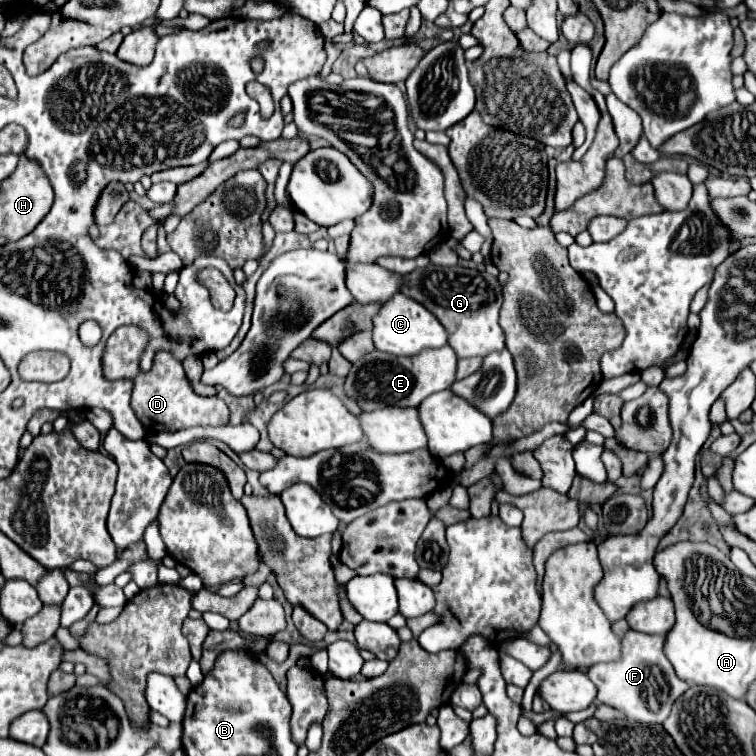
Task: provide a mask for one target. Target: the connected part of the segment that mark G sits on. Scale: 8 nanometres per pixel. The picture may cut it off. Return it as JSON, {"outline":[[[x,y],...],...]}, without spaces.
{"outline":[[[427,265],[425,269],[415,269],[403,277],[401,293],[425,305],[449,331],[449,345],[455,349],[457,357],[477,357],[501,351],[505,347],[505,335],[497,323],[499,309],[503,303],[501,283],[495,277],[483,275],[477,269],[465,267],[439,267]]]}

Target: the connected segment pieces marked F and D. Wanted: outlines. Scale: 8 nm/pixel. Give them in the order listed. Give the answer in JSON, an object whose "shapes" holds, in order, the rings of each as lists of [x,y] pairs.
{"shapes":[[[[627,631],[623,637],[621,659],[613,663],[597,663],[587,669],[587,675],[597,683],[597,701],[623,711],[637,723],[663,723],[675,699],[687,691],[687,683],[681,681],[663,651],[665,639],[659,635],[647,635],[639,631]]],[[[157,353],[155,365],[149,373],[141,373],[135,379],[133,387],[133,399],[131,399],[133,411],[147,433],[159,433],[159,431],[177,431],[187,427],[217,427],[217,425],[229,425],[229,407],[223,399],[215,397],[201,397],[193,391],[183,365],[169,353]]]]}

